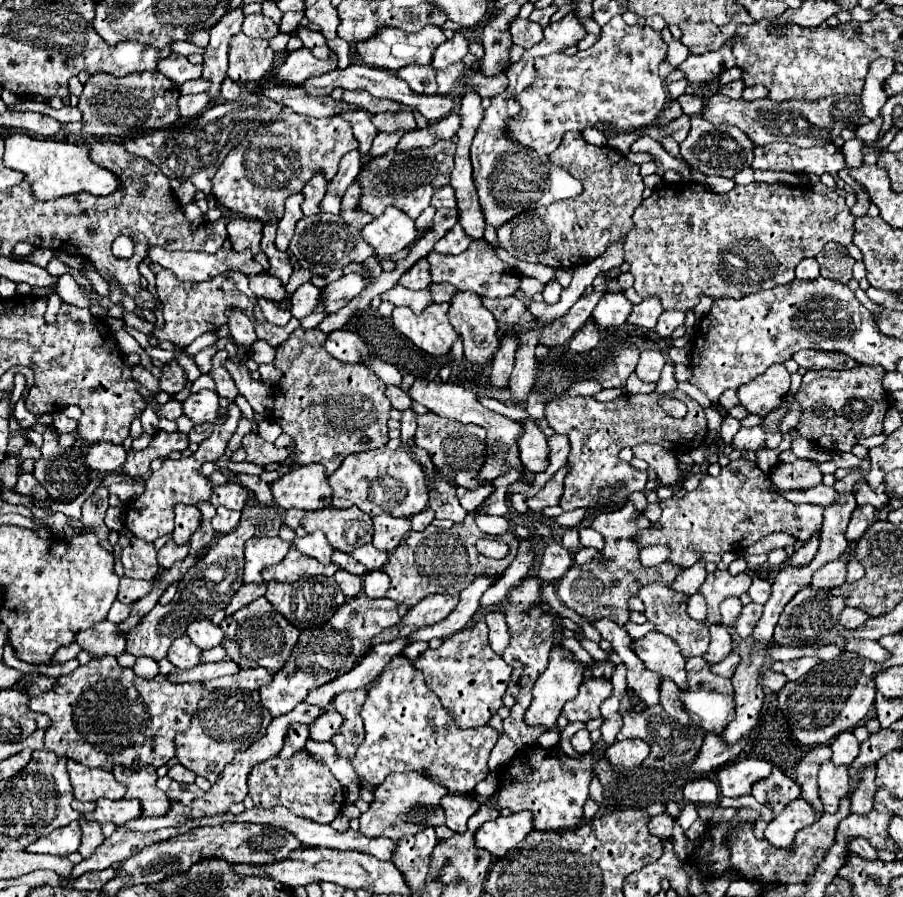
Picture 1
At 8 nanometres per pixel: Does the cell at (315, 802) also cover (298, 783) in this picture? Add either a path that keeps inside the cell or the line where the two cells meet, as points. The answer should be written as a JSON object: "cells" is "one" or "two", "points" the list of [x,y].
{"cells":"one","points":[[303,796]]}

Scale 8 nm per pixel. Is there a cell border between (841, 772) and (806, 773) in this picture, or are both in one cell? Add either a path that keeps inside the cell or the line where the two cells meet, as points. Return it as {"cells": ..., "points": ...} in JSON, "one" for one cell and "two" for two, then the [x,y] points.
{"cells":"two","points":[[823,812],[817,777],[822,764],[831,760]]}

